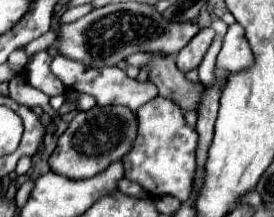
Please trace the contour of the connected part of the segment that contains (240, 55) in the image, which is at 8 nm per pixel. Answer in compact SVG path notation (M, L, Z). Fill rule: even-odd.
M235 22L227 28L227 34L223 36L223 46L217 56L217 66L225 68L231 74L243 70L251 62L253 62L253 54L245 40L245 30L241 24Z

